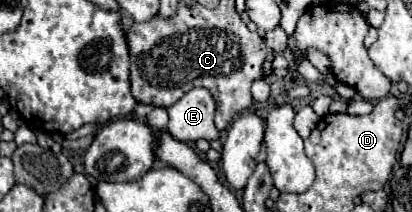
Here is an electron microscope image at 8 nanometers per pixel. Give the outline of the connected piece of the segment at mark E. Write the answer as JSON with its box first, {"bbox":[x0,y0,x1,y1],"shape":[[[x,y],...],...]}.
{"bbox":[168,88,220,142],"shape":[[[194,88],[194,90],[186,92],[176,104],[172,104],[168,108],[168,116],[170,116],[168,132],[170,132],[170,136],[174,136],[180,142],[196,142],[200,138],[216,140],[220,134],[214,126],[214,110],[216,110],[214,98],[206,88]]]}

